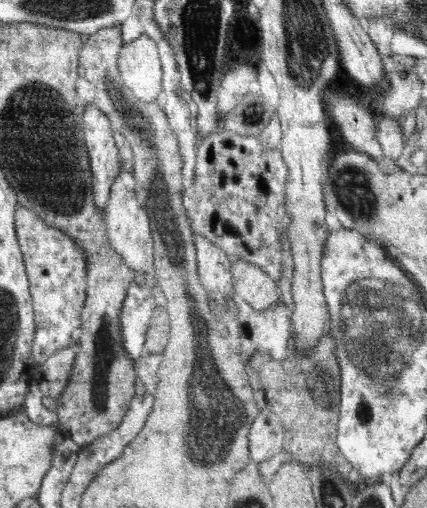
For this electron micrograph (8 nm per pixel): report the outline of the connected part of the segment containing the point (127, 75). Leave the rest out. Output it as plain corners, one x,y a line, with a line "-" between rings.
141,34
131,43
123,44
117,63
121,79
135,98
153,101
163,93
158,45
147,34

